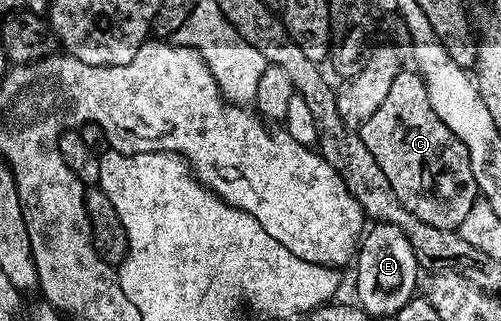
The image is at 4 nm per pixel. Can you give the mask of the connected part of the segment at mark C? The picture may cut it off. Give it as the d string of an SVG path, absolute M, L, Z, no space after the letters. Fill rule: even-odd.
M402 70L397 75L395 82L391 82L391 90L387 90L387 98L383 98L379 110L367 118L359 135L363 146L367 146L375 162L379 162L383 174L387 174L387 182L391 182L395 198L399 198L408 212L436 228L460 229L463 218L467 218L471 206L479 199L475 177L471 172L471 159L463 142L439 120L439 115L431 108L427 86L418 71Z

